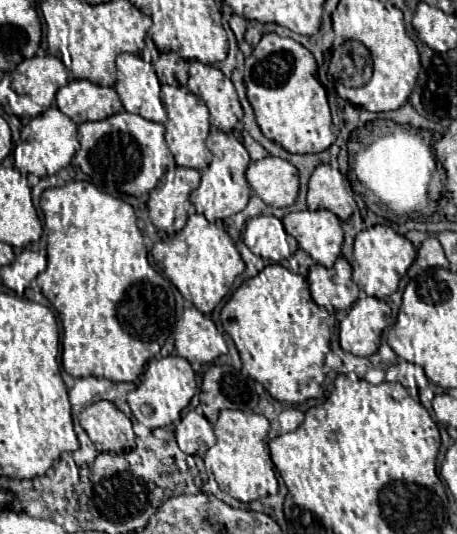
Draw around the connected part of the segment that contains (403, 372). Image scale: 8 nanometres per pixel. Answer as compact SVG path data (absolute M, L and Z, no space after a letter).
M397 356L395 364L391 365L385 373L385 381L390 383L398 382L405 386L411 396L418 396L421 402L421 392L431 388L433 396L431 396L431 412L430 415L434 421L436 421L435 414L432 408L432 400L435 396L435 389L437 386L429 381L425 371L418 364L407 362L405 359Z

